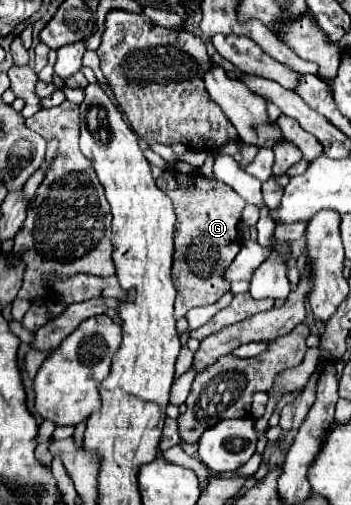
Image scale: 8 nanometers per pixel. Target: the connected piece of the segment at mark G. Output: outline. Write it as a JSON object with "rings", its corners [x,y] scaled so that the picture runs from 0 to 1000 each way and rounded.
{"rings":[[[570,343],[547,347],[490,347],[490,358],[456,366],[456,374],[496,398],[501,418],[501,517],[490,529],[490,552],[507,576],[507,600],[496,628],[524,628],[547,608],[615,600],[655,564],[632,552],[644,529],[667,517],[684,497],[678,438],[701,410],[701,398],[650,366],[621,354],[575,350]]]}

